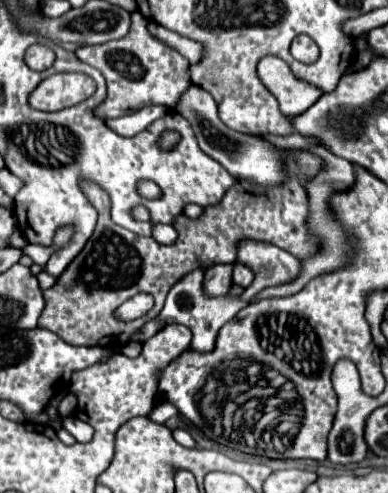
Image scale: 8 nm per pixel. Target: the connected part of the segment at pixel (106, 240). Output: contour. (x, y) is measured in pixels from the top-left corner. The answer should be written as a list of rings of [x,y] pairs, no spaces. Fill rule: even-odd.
[[[295,150],[289,160],[285,184],[261,186],[249,180],[237,180],[233,188],[225,194],[223,202],[205,208],[201,218],[177,218],[173,226],[179,230],[179,238],[173,246],[161,246],[153,238],[137,236],[111,222],[107,192],[101,190],[95,182],[85,180],[81,184],[81,190],[99,212],[97,230],[85,244],[83,252],[69,264],[65,274],[57,278],[57,284],[49,290],[43,290],[47,304],[39,318],[39,326],[55,332],[59,338],[73,346],[103,346],[119,350],[145,322],[159,314],[165,304],[165,296],[175,282],[197,268],[207,270],[215,264],[235,264],[237,246],[243,240],[279,246],[281,250],[287,250],[301,260],[311,258],[319,250],[319,238],[311,234],[307,226],[309,200],[305,186],[307,180],[317,176],[323,166],[325,162],[317,154]],[[139,292],[147,292],[155,298],[153,308],[143,318],[121,322],[115,316],[115,310]],[[123,334],[125,342],[117,342],[123,338]]]

